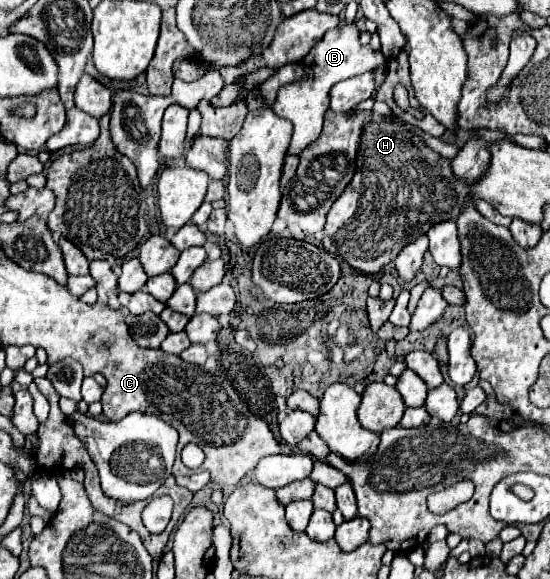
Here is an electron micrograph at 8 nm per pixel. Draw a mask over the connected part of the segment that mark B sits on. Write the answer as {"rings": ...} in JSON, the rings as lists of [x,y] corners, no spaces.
{"rings":[[[356,22],[338,26],[330,32],[324,34],[324,38],[310,50],[310,54],[302,60],[304,76],[302,80],[284,84],[278,90],[278,98],[272,104],[272,110],[276,116],[284,116],[286,120],[292,122],[294,132],[292,132],[292,142],[288,146],[288,154],[300,154],[310,142],[314,142],[320,132],[322,132],[322,122],[324,122],[324,112],[328,110],[330,104],[330,88],[346,78],[376,70],[386,64],[386,58],[382,52],[372,50],[370,46],[360,44],[360,30]]]}

